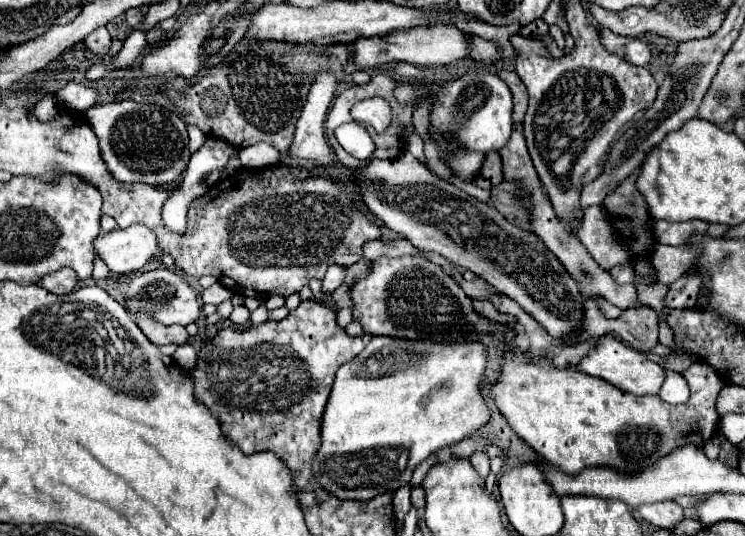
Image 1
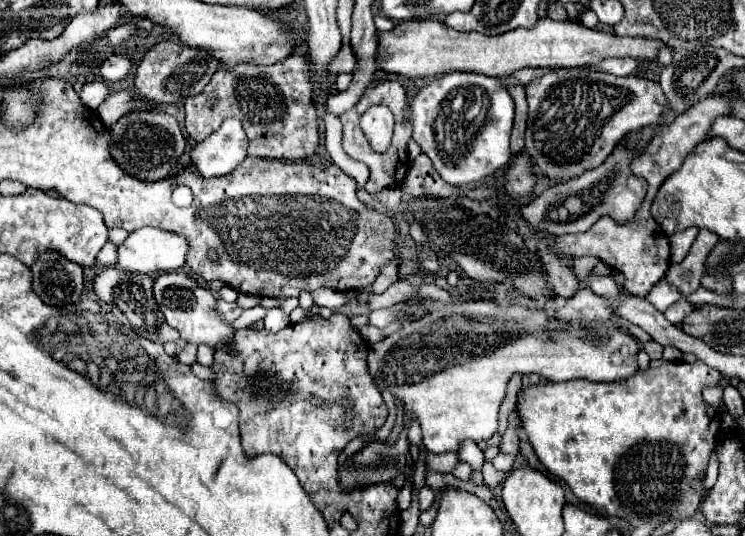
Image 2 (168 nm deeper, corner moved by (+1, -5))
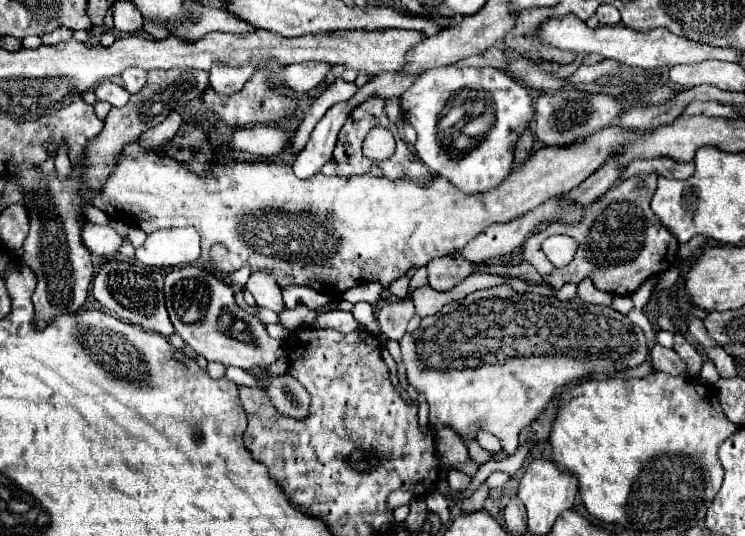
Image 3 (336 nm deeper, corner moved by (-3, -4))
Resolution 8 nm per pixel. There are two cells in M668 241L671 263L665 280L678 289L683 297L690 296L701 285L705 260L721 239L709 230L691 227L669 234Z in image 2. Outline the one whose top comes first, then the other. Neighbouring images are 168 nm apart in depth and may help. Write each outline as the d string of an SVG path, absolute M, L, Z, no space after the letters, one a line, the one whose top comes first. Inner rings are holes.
M691 227L684 231L668 235L671 263L679 263L684 260L685 256L690 252L692 244L696 241L699 232L699 228Z
M700 229L696 241L684 260L679 263L670 263L665 280L678 289L683 297L690 296L701 285L701 278L705 275L703 271L705 260L719 241L721 241L720 237L713 232Z

